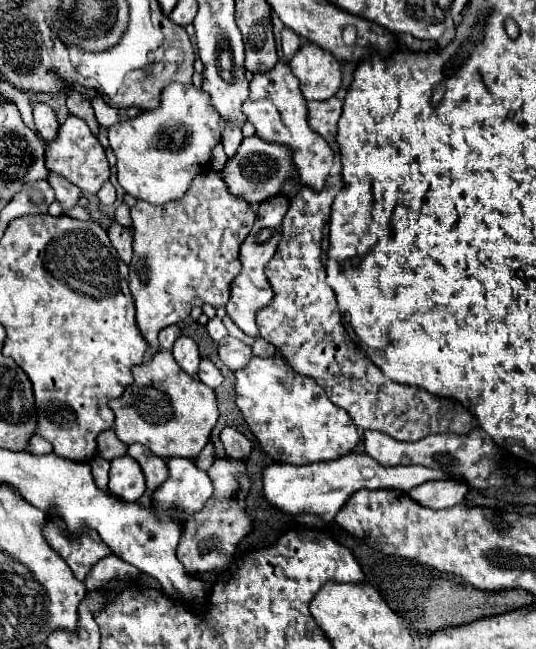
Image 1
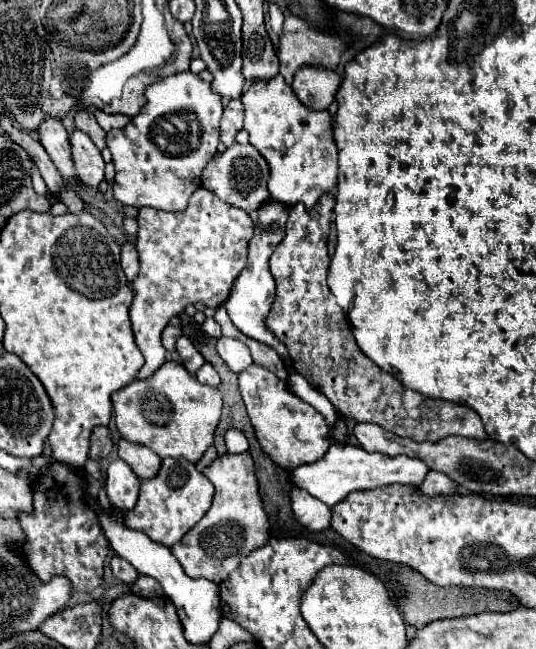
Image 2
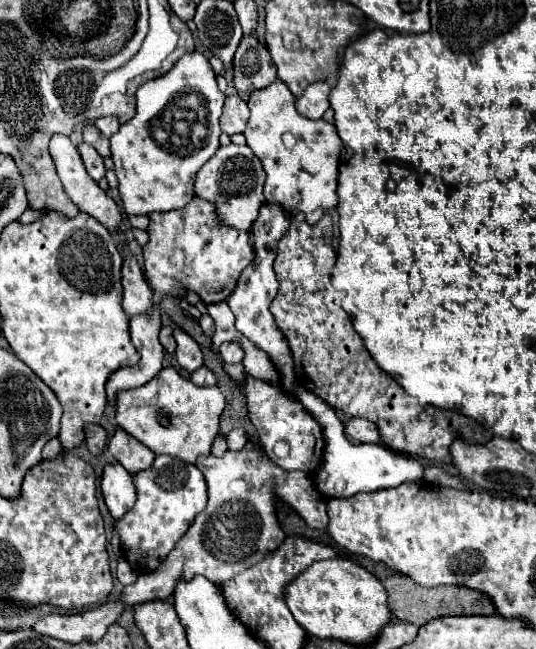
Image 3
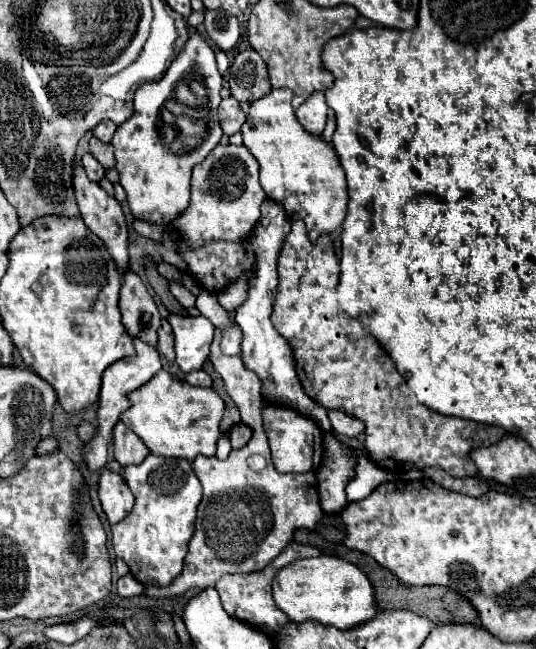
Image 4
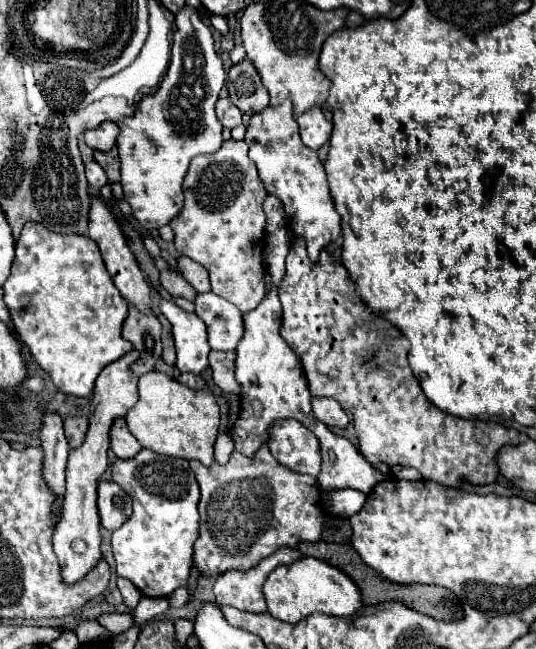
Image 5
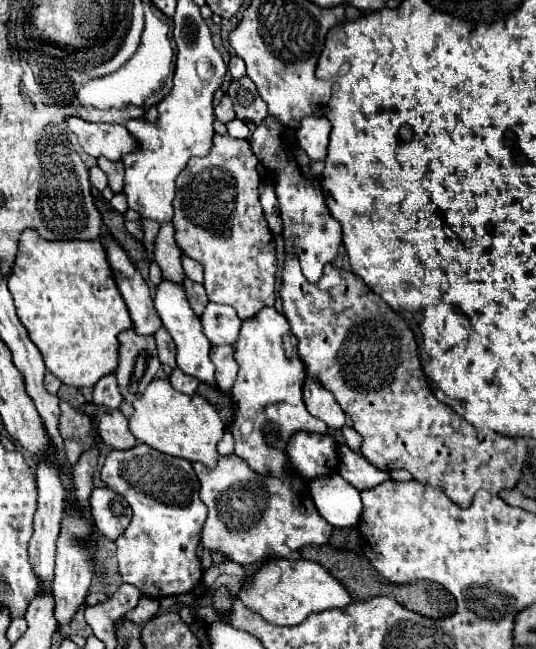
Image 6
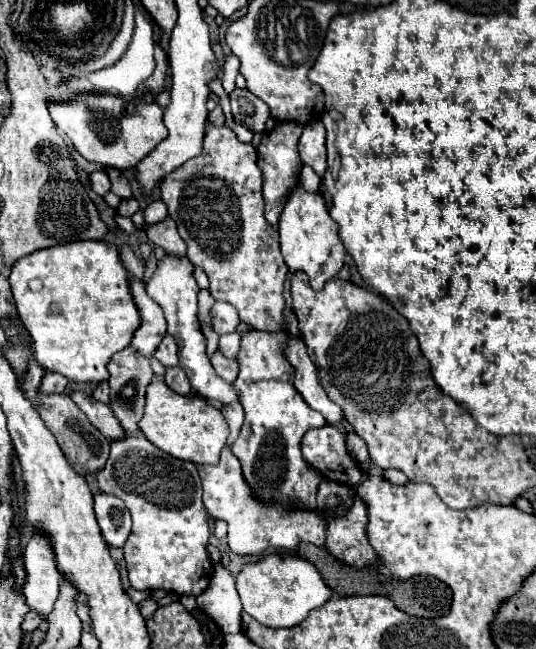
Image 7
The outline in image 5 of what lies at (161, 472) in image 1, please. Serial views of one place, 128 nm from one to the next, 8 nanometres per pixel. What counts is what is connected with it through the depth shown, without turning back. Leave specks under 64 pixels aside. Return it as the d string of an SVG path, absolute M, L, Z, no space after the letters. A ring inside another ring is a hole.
M116 418L110 428L110 448L118 458L134 458L142 450L140 442L130 434L126 420Z

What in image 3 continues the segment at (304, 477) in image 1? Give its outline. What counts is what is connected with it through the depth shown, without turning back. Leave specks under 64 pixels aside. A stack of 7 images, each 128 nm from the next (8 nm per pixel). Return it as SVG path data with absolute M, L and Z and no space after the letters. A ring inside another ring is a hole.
M296 386L296 396L304 404L304 408L316 418L316 422L322 426L322 434L326 438L324 448L324 460L322 466L316 472L316 486L326 498L350 498L358 492L376 492L382 488L394 488L404 482L420 480L424 474L424 466L412 458L412 456L400 456L396 452L390 452L382 444L352 444L344 436L342 422L334 414L324 400L318 400L316 394L304 390L302 386Z

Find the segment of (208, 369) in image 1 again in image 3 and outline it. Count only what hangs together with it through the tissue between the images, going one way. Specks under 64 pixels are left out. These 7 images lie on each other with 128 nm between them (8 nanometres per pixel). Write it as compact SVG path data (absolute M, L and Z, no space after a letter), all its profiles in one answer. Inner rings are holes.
M206 366L198 368L196 372L192 372L192 374L190 374L190 380L192 380L196 386L214 386L214 384L216 384L214 374L212 374Z

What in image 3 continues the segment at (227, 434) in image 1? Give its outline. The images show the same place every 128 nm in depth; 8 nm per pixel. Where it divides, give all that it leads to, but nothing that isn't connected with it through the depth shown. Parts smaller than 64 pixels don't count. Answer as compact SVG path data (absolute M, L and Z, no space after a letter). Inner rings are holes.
M232 430L232 432L226 436L226 440L228 440L228 448L230 448L230 450L242 450L244 444L246 444L246 440L244 440L244 430Z

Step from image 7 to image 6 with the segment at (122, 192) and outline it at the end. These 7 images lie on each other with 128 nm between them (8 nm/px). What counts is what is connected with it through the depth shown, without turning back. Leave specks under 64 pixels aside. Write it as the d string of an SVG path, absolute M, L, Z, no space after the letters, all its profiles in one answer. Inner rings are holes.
M98 158L98 166L104 170L104 174L108 176L108 186L112 188L112 192L122 192L124 188L124 164L122 162L112 162L108 158Z

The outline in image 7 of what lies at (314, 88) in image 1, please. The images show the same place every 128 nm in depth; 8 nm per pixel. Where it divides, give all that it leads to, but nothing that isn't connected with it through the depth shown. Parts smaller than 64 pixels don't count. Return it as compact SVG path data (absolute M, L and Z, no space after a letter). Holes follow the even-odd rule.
M316 120L304 128L304 134L298 144L302 162L306 166L310 166L320 178L326 172L326 146L324 146L324 142L326 142L324 124L320 120Z

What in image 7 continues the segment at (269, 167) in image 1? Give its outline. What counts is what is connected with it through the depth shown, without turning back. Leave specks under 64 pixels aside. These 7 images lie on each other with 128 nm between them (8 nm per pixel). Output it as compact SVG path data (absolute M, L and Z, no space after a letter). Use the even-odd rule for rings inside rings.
M206 122L206 132L204 132L204 146L202 146L202 154L188 160L186 164L182 164L180 168L172 170L168 176L164 176L164 180L160 182L160 194L162 194L162 200L166 202L168 206L168 216L178 224L178 234L180 238L186 242L188 246L188 260L196 266L200 266L208 280L210 280L210 294L216 298L216 300L224 300L224 302L230 302L238 314L240 314L240 320L254 326L256 330L262 330L262 332L288 332L286 328L286 320L284 320L284 280L286 280L286 274L288 274L288 266L284 264L282 260L282 254L280 254L280 246L278 246L278 230L274 226L268 224L268 220L264 218L264 198L262 198L262 172L258 168L258 156L256 156L256 150L252 144L244 144L236 138L236 134L228 128L228 126L212 126L210 122Z

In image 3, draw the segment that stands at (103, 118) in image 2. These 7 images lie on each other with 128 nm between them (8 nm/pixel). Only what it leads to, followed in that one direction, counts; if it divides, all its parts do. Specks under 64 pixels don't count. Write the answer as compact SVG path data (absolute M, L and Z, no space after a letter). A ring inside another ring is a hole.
M104 116L104 118L96 120L94 126L96 126L96 128L98 128L106 138L110 138L110 136L120 128L120 122L118 122L116 116Z

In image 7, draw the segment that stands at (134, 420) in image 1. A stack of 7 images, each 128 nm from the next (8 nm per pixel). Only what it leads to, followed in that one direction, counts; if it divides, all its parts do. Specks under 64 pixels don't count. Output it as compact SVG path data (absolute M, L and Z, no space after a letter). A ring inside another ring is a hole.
M162 380L152 382L146 390L146 412L140 420L142 434L160 450L168 452L174 458L188 460L194 464L216 464L220 452L230 434L228 424L218 408L208 404L196 394L180 396L172 392Z

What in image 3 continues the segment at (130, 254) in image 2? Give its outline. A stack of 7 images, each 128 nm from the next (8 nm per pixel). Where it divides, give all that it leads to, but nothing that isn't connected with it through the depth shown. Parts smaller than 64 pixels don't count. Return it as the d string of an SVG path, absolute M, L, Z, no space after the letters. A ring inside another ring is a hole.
M134 258L124 260L122 286L122 310L128 314L128 318L152 310L152 290Z

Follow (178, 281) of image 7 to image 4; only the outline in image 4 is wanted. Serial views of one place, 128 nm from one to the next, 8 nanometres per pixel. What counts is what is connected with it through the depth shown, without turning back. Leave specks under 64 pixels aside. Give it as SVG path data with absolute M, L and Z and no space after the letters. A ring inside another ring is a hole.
M170 312L168 322L176 336L176 364L184 374L200 370L214 340L215 327L212 322L202 318L202 315L192 318L174 312Z

